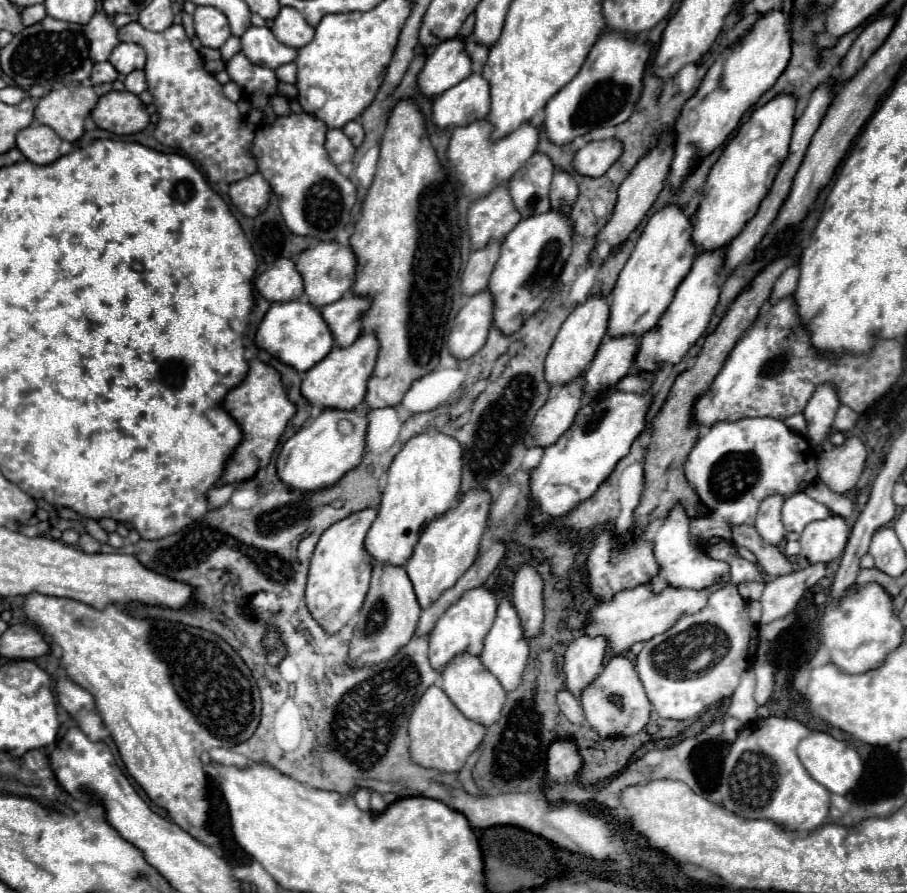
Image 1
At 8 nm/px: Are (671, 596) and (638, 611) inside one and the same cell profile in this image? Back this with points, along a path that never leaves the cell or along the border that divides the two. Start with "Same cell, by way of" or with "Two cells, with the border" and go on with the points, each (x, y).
Same cell, by way of (654, 607)

